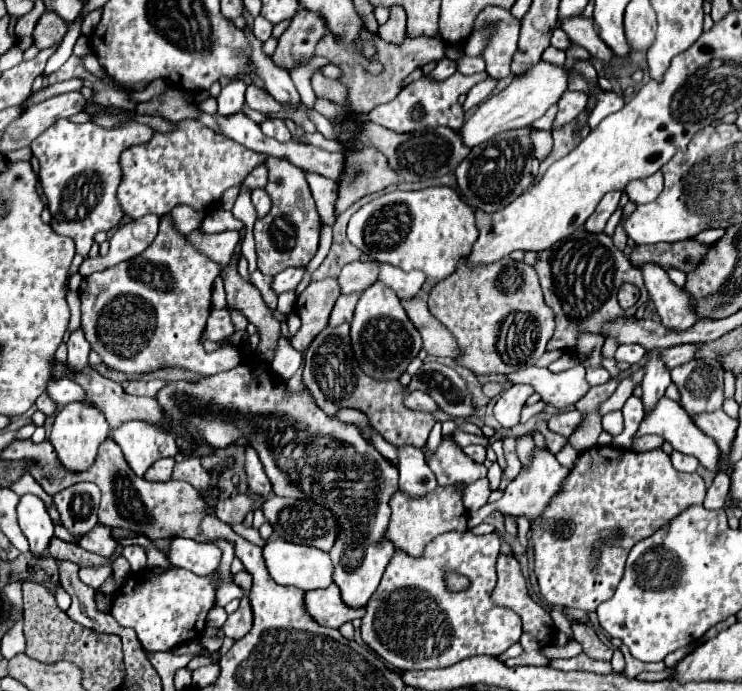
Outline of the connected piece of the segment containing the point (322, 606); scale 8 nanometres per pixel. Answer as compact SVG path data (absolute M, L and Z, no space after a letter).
M331 584L323 590L311 590L305 594L305 604L309 614L321 624L339 628L345 622L351 622L353 618L361 618L365 614L365 608L351 610L351 606L343 606L343 598L339 594L339 586Z

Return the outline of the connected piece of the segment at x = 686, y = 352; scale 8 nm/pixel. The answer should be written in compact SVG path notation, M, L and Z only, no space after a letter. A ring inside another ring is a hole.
M703 344L671 346L671 348L665 348L665 350L661 352L661 356L663 356L665 364L667 364L669 368L673 368L673 366L679 366L679 364L683 364L683 362L689 362L701 348L703 348Z

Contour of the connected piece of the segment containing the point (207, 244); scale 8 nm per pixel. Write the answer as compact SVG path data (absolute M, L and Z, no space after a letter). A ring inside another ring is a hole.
M198 227L187 236L187 240L195 244L195 248L203 252L207 258L223 266L231 258L235 242L239 240L239 233L238 231L226 231L226 233L203 234Z

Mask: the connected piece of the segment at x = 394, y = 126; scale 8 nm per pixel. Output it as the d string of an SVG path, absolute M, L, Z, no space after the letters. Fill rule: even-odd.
M455 72L443 82L435 82L429 74L423 74L419 80L405 86L397 98L393 98L387 104L375 106L367 118L379 126L385 126L389 130L397 132L411 132L411 130L423 130L423 128L435 128L435 126L449 126L449 128L461 128L463 126L463 108L459 104L459 96L467 94L471 86L477 82L483 82L483 78L489 78L487 72L479 72L473 76L465 76L461 72Z

